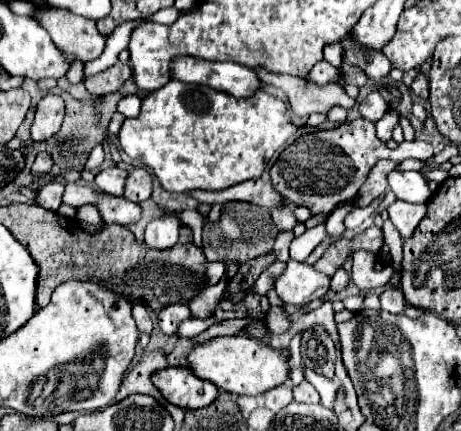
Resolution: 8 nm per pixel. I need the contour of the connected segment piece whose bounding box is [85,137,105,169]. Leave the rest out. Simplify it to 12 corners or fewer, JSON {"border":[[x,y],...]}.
{"border":[[104,139],[93,148],[85,169],[99,167],[104,161]]}

